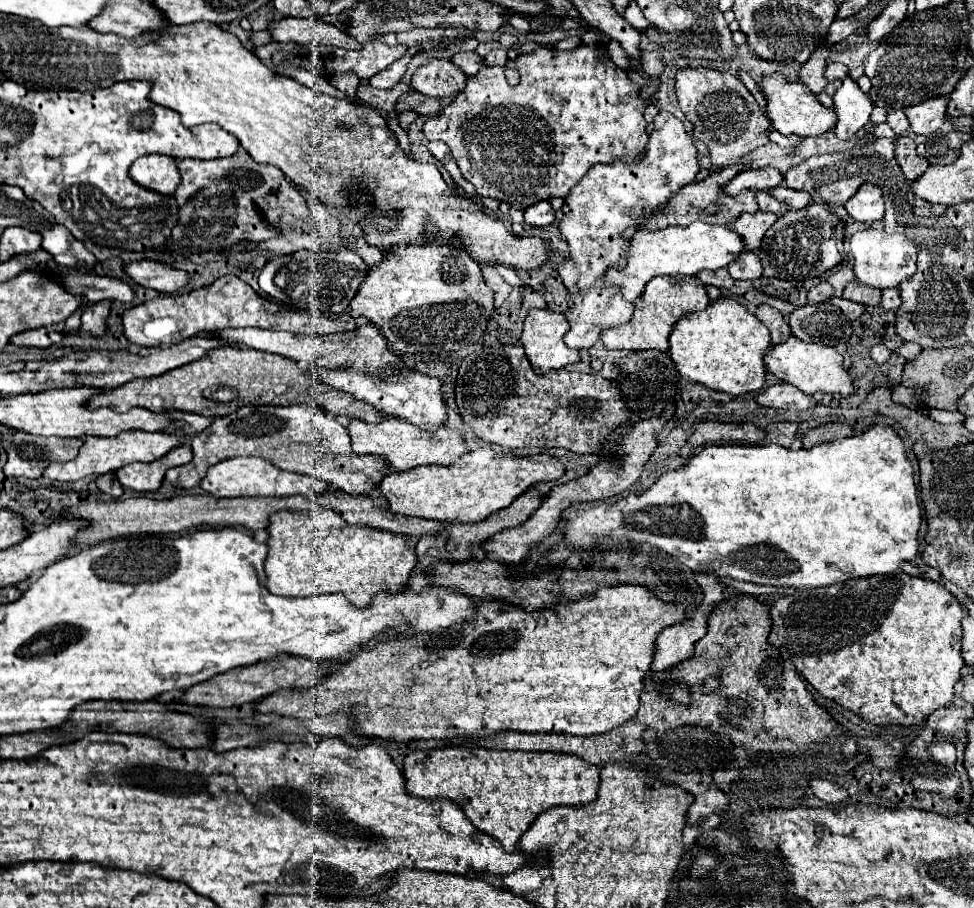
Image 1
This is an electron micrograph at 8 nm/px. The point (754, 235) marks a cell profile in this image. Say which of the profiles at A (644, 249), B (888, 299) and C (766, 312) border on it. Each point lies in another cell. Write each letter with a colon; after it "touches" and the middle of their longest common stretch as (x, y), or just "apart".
A: touches (740, 234)
B: apart
C: apart

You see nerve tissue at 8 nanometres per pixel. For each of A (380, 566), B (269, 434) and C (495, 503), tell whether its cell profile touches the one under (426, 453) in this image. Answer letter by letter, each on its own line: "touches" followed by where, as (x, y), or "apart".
A: apart
B: touches (364, 453)
C: touches (427, 464)

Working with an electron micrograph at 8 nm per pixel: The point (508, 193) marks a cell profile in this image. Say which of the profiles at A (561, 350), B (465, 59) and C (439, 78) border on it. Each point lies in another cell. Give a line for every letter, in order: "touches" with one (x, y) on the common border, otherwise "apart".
A: apart
B: touches (476, 72)
C: touches (462, 89)

